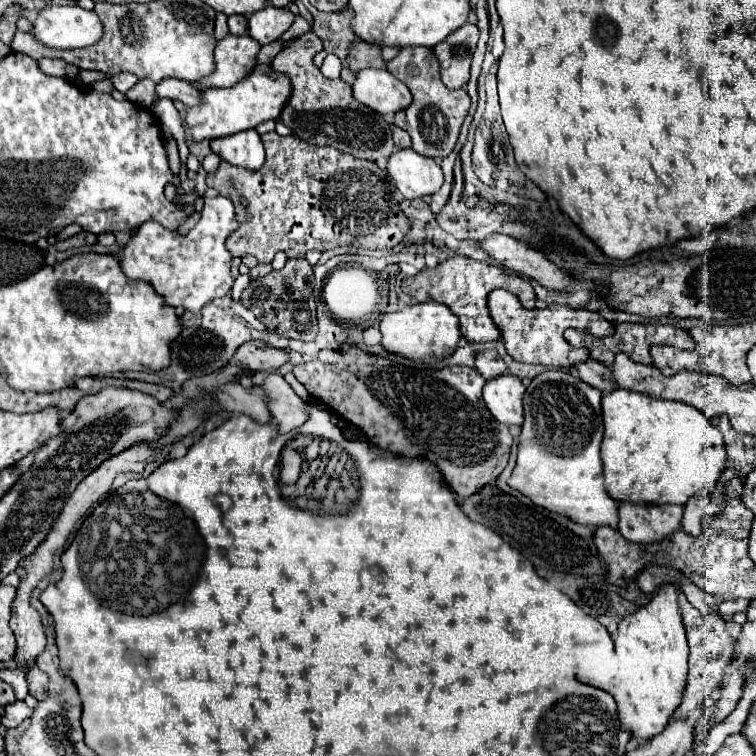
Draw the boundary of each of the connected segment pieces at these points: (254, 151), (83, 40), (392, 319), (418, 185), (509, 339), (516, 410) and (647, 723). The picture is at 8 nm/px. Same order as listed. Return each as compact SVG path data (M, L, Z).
M257 130L237 132L227 138L213 138L211 150L229 164L241 166L241 168L261 168L265 162L265 148L261 144L261 136Z
M47 6L33 26L35 38L51 48L85 48L103 36L99 16L79 6Z
M433 300L423 304L411 304L399 312L385 314L385 318L381 320L381 334L383 334L381 344L387 352L425 364L435 364L437 360L443 360L447 354L453 354L461 338L459 318L445 304Z
M411 148L397 150L387 162L387 170L405 198L431 196L443 186L441 166L437 166L433 158L419 156Z
M493 290L489 294L489 314L495 322L495 326L501 332L501 338L505 342L507 354L517 360L517 362L527 362L527 364L543 364L543 366L555 366L555 368L571 368L587 360L587 350L585 348L573 348L565 338L563 332L567 328L575 328L581 332L587 332L587 328L593 328L593 336L605 338L615 332L615 326L601 318L595 312L589 310L573 310L567 306L549 306L545 310L527 310L521 306L519 298L511 294L509 290Z
M513 374L493 378L483 388L483 400L493 418L505 426L521 426L523 422L525 386Z
M673 584L661 586L649 604L641 606L635 614L619 622L615 654L619 660L615 686L601 688L613 694L623 730L631 730L631 738L647 742L655 734L663 732L669 718L681 704L687 686L689 646L677 606L677 590Z

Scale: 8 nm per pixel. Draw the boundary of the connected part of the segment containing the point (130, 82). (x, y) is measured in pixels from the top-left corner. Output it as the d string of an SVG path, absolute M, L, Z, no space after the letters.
M119 72L119 74L111 76L111 82L119 92L125 94L129 88L133 88L139 82L139 78L135 78L135 74L131 74L131 72Z

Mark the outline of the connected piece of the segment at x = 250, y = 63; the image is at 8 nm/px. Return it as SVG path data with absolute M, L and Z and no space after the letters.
M225 36L215 46L215 60L217 68L211 76L201 78L195 82L201 90L207 88L227 88L235 82L243 80L251 68L257 66L257 52L261 50L261 44L257 44L251 36Z

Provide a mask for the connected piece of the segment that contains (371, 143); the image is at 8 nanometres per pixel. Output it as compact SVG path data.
M307 32L291 40L291 44L285 46L275 56L271 68L275 72L287 74L293 84L291 98L285 104L279 120L285 122L297 138L309 144L333 146L339 152L351 154L355 158L363 158L363 160L373 160L373 162L381 158L389 158L393 150L397 150L391 140L391 126L383 120L381 114L357 102L347 82L329 80L321 74L321 70L313 64L313 56L321 50L323 50L321 40L313 32Z

